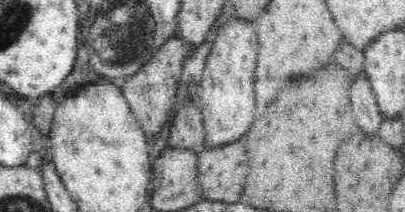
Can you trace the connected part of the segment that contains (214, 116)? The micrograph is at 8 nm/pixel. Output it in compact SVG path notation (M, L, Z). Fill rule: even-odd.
M232 19L222 28L220 36L212 43L208 54L202 80L201 92L196 105L200 109L205 131L205 149L218 148L220 144L240 140L248 132L250 124L258 116L254 98L254 68L258 58L258 36L252 20Z

